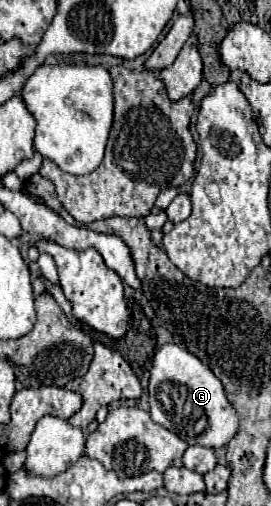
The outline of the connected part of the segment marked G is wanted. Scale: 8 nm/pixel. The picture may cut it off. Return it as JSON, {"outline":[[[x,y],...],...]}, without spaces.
{"outline":[[[168,343],[156,351],[150,369],[148,395],[152,419],[176,433],[188,445],[218,449],[224,447],[238,431],[238,415],[234,413],[234,407],[230,405],[218,377],[196,355],[174,343]]]}

